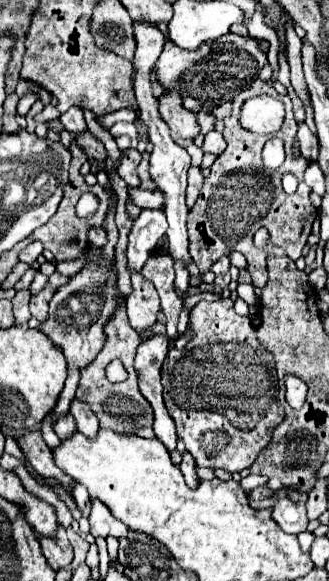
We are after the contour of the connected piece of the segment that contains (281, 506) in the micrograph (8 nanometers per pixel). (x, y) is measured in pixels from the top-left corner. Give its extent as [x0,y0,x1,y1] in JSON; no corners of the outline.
[271,497,307,535]

